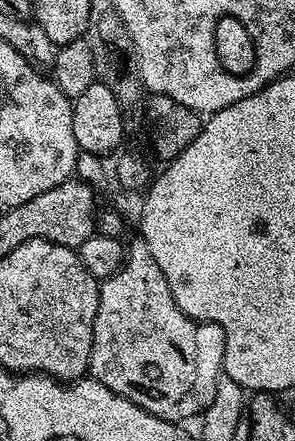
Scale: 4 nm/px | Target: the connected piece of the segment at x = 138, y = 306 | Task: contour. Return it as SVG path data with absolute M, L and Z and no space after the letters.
M135 240L126 251L119 271L99 283L97 320L93 320L90 377L117 392L117 396L137 404L145 412L167 422L183 424L186 418L201 415L211 405L217 392L224 356L223 329L215 322L196 322L177 308L177 300L173 300L173 292L169 292L165 272L157 268L157 260L153 260L147 245L142 240Z

